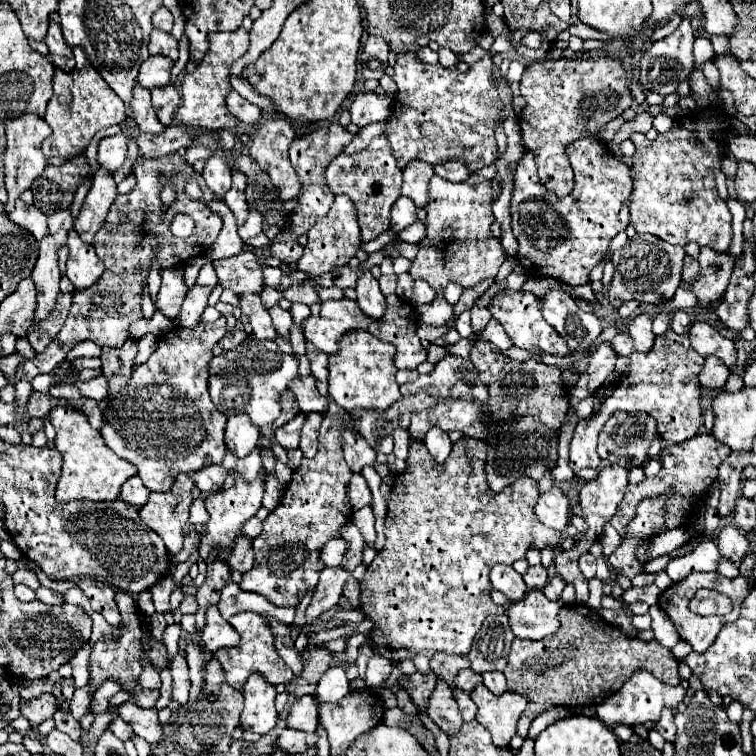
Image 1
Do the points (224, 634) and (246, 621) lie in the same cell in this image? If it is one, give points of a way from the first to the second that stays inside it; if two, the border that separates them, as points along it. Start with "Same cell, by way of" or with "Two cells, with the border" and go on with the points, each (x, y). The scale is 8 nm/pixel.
Two cells, with the border (211, 654), (218, 651), (218, 649), (235, 647), (239, 643), (241, 639), (240, 634), (230, 625), (229, 620)

